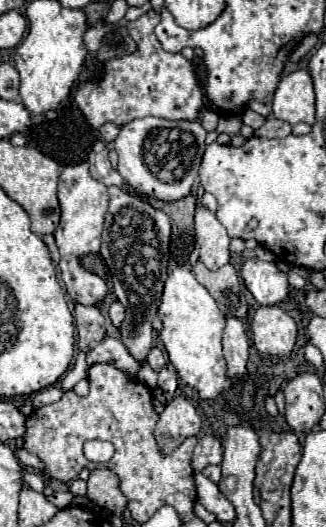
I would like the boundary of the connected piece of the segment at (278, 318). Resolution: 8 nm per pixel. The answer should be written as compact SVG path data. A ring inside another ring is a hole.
M279 306L257 308L251 322L251 332L257 352L267 356L289 356L297 338L295 320Z

